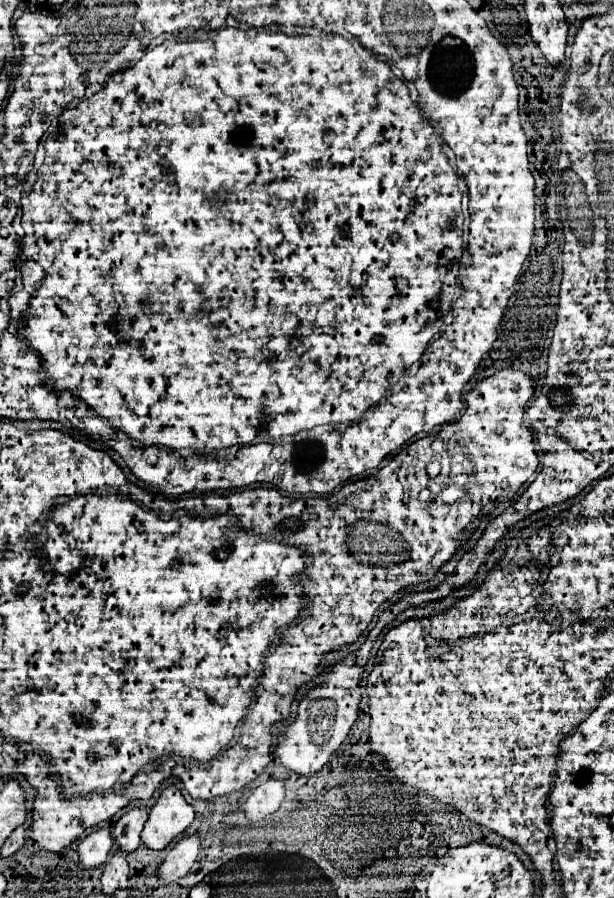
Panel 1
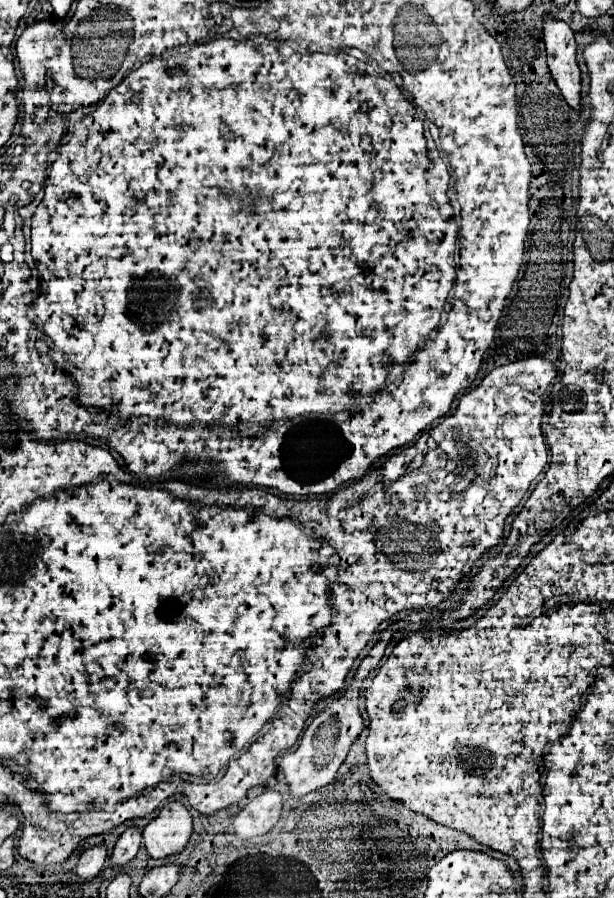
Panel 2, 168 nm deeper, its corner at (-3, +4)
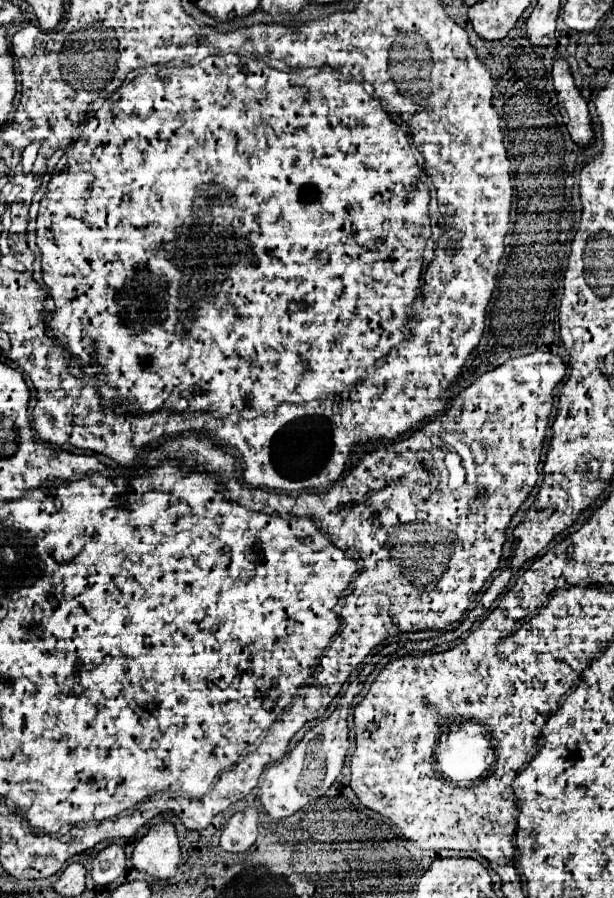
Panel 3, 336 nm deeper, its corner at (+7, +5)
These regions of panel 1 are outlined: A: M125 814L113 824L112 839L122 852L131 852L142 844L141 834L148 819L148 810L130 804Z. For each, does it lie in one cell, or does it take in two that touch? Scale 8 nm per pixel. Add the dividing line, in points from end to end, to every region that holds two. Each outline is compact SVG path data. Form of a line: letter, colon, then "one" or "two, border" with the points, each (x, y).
A: one

